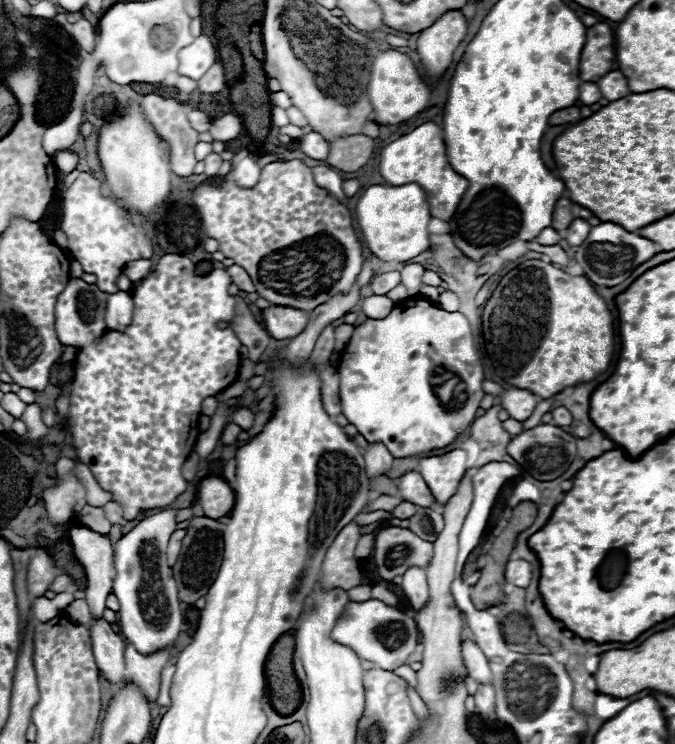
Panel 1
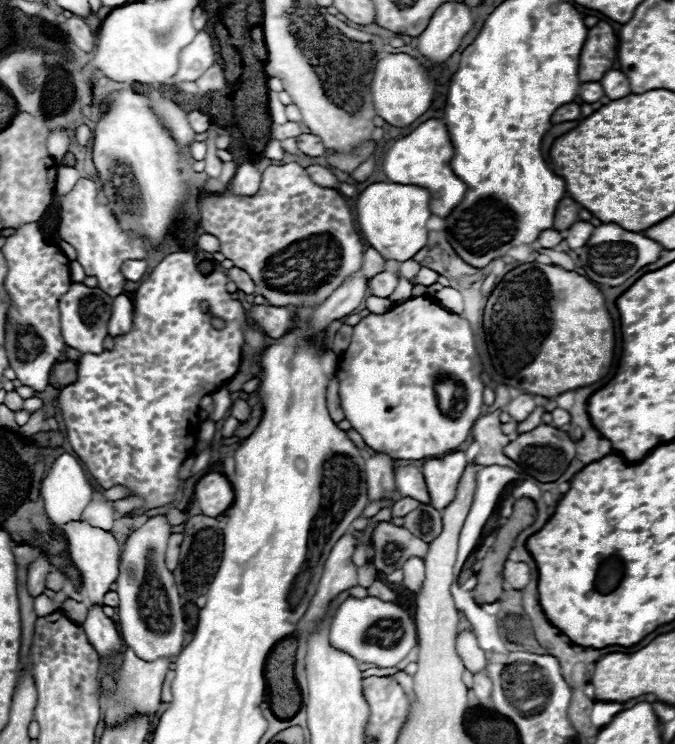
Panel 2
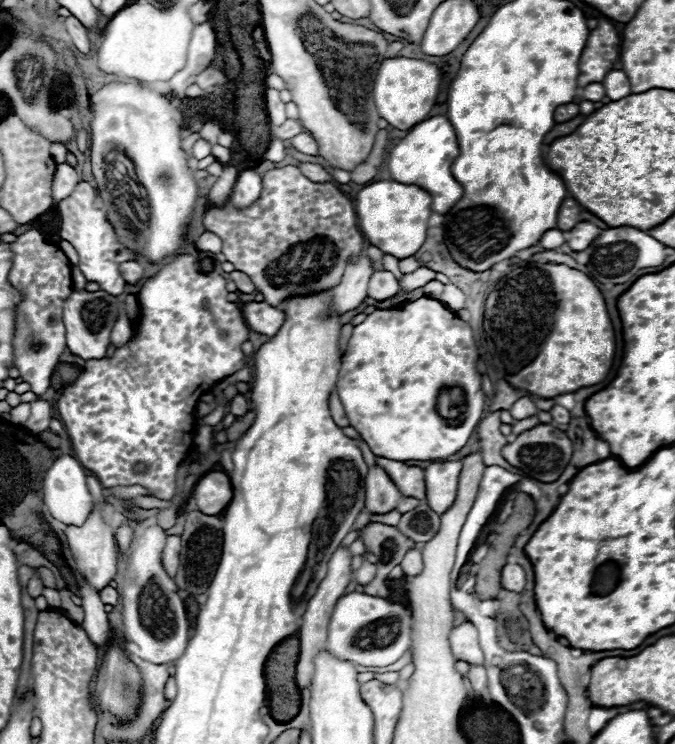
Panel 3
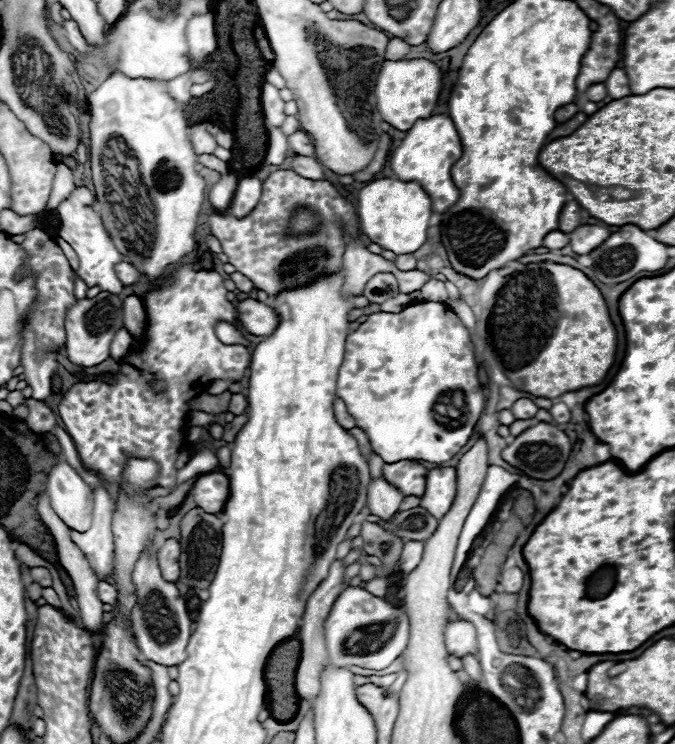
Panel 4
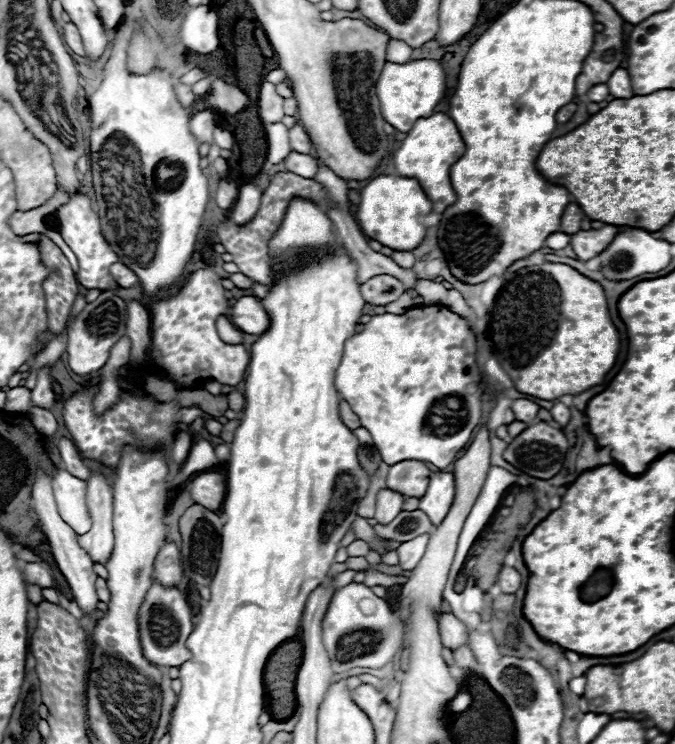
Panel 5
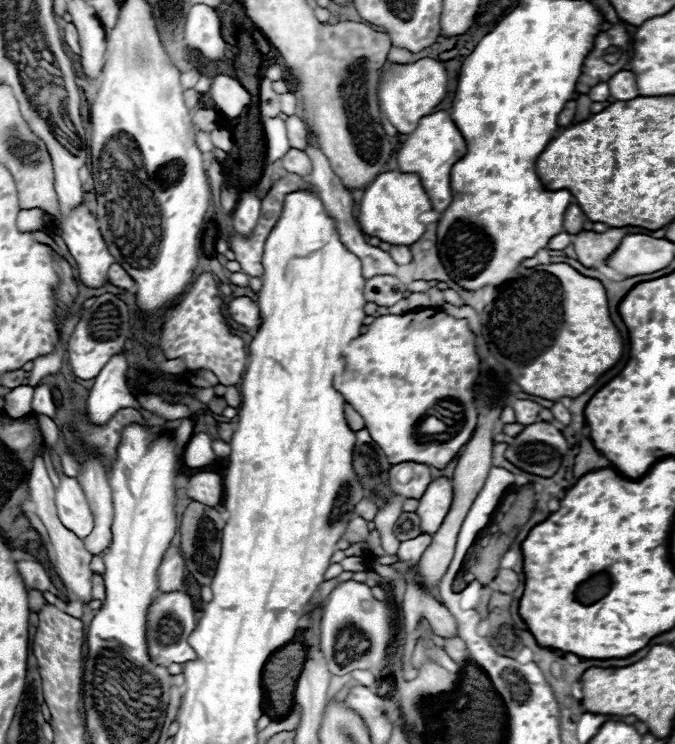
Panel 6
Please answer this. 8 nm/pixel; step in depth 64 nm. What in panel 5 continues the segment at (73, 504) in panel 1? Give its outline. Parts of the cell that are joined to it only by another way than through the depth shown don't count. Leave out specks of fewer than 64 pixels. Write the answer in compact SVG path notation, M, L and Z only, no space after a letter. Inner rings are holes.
M58 468L52 478L52 494L60 518L64 518L64 522L72 526L76 534L86 534L92 528L86 506L86 482L72 476L66 468Z

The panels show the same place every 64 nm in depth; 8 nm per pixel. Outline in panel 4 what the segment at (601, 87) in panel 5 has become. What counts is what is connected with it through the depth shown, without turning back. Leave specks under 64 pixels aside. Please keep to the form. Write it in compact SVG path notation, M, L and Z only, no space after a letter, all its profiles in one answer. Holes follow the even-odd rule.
M600 82L600 84L596 84L596 86L590 86L586 92L584 92L584 96L586 96L586 100L592 100L592 102L600 102L600 100L604 100L608 94L606 94L606 86Z

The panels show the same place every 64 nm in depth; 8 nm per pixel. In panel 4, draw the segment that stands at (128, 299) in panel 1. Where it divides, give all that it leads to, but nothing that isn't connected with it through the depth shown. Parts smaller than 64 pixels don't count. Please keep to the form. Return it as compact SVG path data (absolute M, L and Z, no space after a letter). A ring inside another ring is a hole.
M122 326L122 328L114 334L114 340L112 340L112 346L110 346L110 356L112 356L114 360L120 360L120 358L128 352L130 346L132 346L132 336L130 336L128 330Z

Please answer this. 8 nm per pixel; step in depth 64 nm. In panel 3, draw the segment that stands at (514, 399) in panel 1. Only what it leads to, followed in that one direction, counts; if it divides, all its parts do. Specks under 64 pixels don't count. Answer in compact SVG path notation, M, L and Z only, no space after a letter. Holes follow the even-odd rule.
M522 396L522 398L518 398L518 400L512 404L512 408L510 408L508 412L512 414L514 420L524 420L524 418L534 416L534 414L538 412L538 408L536 408L536 404L534 404L532 398Z

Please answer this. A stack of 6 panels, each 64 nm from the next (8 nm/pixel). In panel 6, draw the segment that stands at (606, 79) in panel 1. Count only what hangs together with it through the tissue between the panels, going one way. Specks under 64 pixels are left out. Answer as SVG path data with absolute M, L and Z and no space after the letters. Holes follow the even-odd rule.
M620 70L616 72L610 80L608 80L608 86L610 86L610 96L614 100L632 100L638 96L638 90L636 90L636 78L630 70Z

